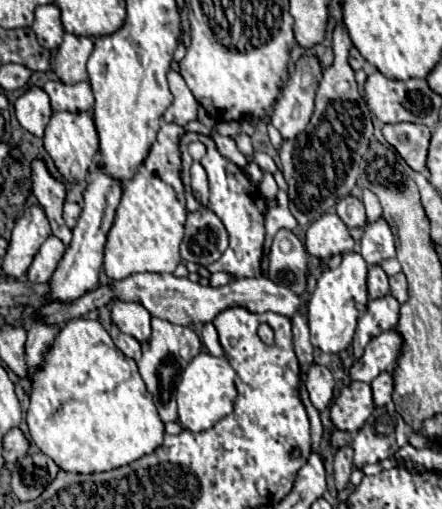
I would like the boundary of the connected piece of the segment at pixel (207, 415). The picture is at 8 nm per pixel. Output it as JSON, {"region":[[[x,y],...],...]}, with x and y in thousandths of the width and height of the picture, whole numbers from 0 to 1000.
{"region":[[[450,694],[428,721],[419,725],[410,752],[400,760],[400,796],[405,796],[405,831],[428,847],[477,843],[491,827],[514,819],[527,807],[536,780],[532,764],[532,729],[514,705],[482,701],[473,694]]]}

